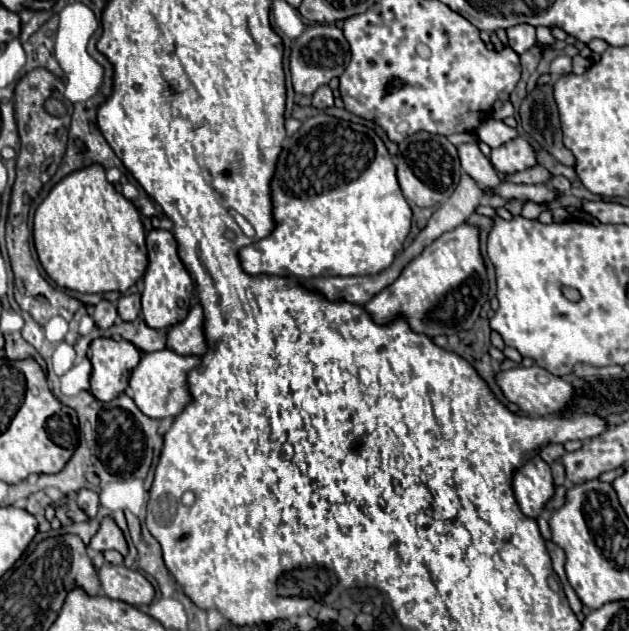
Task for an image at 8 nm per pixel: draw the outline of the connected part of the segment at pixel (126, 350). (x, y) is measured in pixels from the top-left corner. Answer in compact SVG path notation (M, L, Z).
M99 337L89 345L89 359L93 365L89 391L99 401L111 401L127 389L129 377L135 365L139 365L141 355L129 341Z

